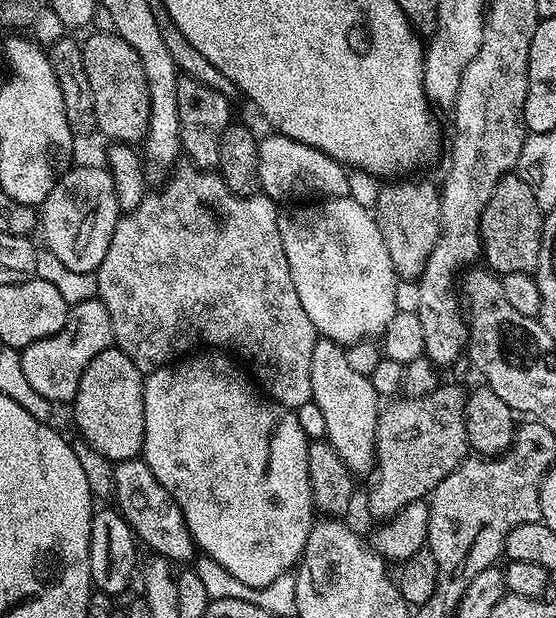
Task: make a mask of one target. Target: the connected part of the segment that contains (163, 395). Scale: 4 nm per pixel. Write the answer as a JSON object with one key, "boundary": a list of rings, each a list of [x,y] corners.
{"boundary":[[[203,350],[198,354],[191,354],[186,358],[176,359],[170,364],[164,364],[144,379],[145,442],[141,456],[147,461],[149,470],[153,470],[153,478],[157,478],[157,482],[161,482],[161,486],[165,486],[165,490],[169,490],[169,494],[177,502],[189,526],[189,534],[195,539],[196,549],[202,555],[213,558],[213,562],[221,562],[221,566],[225,566],[225,570],[229,570],[229,574],[237,578],[237,582],[245,582],[245,586],[264,588],[269,586],[269,582],[273,582],[273,578],[277,578],[283,572],[292,571],[298,565],[299,558],[305,550],[305,542],[311,533],[313,505],[309,482],[309,454],[307,453],[309,441],[305,430],[301,430],[301,422],[297,422],[294,411],[283,404],[278,404],[276,400],[260,391],[253,383],[252,377],[230,358],[232,359],[230,355],[219,350]]]}

